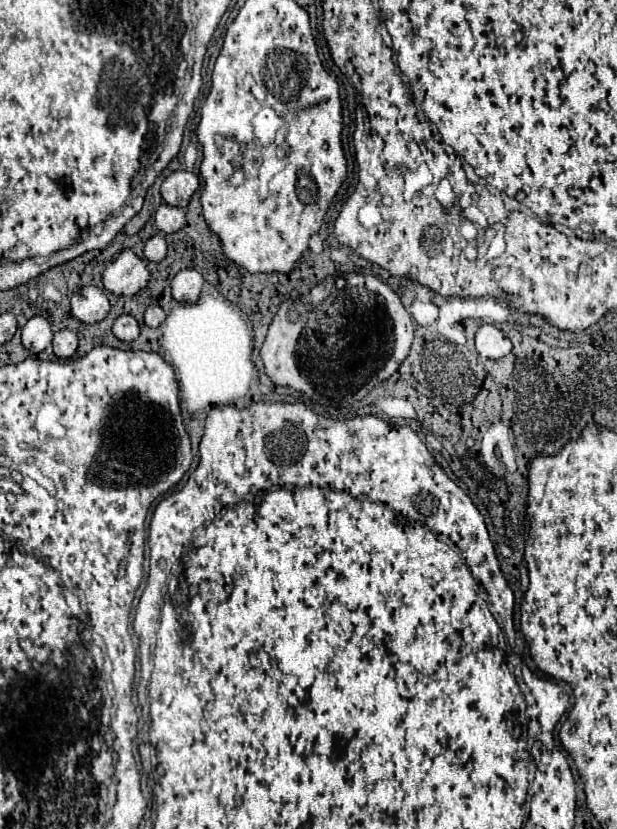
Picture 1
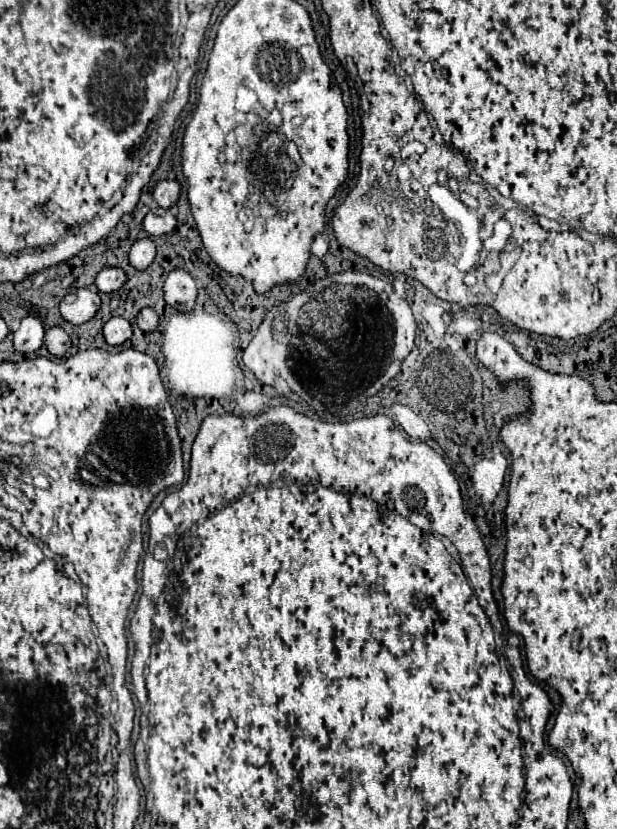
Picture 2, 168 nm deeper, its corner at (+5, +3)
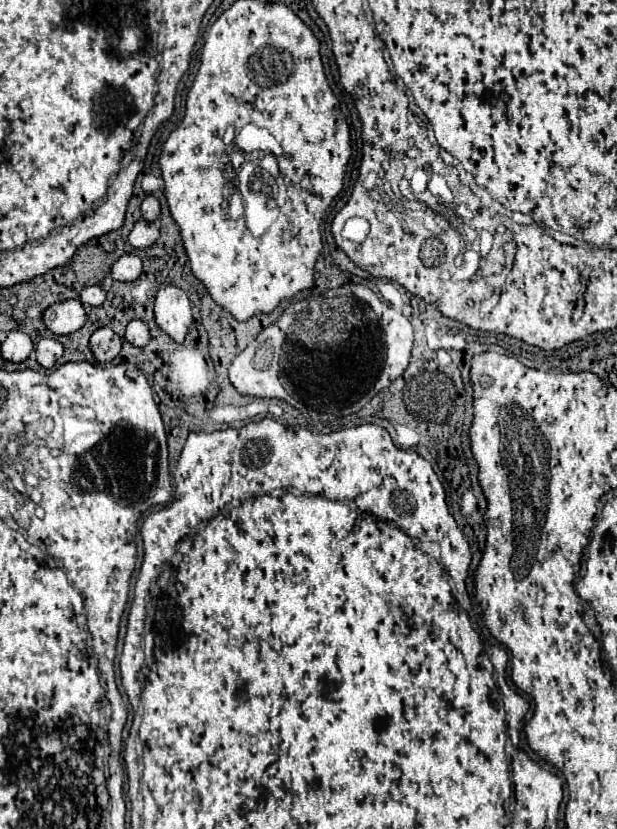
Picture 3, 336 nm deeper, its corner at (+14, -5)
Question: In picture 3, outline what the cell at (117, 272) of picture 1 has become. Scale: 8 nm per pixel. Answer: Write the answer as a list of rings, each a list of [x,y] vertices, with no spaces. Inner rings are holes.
[[[93,285],[93,287],[85,287],[85,289],[81,291],[79,299],[81,299],[81,303],[83,303],[83,305],[99,307],[99,305],[103,305],[103,301],[105,301],[105,291],[103,291],[99,285]]]

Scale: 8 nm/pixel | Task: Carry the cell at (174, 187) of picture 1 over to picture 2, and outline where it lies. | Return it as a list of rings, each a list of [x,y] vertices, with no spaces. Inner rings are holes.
[[[164,179],[164,181],[158,181],[156,187],[154,187],[154,199],[160,207],[164,209],[170,209],[178,197],[180,197],[180,183],[176,179]]]

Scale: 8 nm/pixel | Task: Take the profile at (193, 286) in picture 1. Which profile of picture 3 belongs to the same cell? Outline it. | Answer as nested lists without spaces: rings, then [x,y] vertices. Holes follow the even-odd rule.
[[[175,285],[161,287],[155,297],[155,323],[177,343],[185,341],[185,333],[193,323],[191,303],[183,289]]]

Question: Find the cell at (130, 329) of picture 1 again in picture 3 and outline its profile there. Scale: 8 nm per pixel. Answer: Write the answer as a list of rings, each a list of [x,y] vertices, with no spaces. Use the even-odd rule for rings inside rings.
[[[101,327],[91,335],[89,349],[93,351],[93,355],[99,363],[111,363],[119,355],[121,337],[113,329]]]

